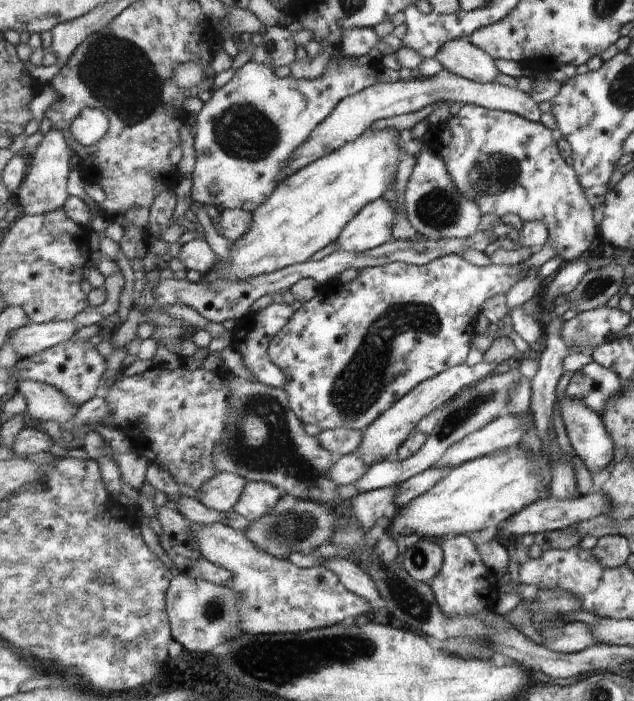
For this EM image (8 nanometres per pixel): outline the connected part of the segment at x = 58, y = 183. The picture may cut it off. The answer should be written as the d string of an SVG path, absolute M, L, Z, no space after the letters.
M52 129L44 138L42 142L38 144L36 154L30 158L31 168L27 175L26 181L20 190L20 204L24 208L20 212L20 217L25 215L40 215L51 211L64 208L64 204L68 200L68 192L66 192L66 180L68 180L68 174L70 174L70 164L68 164L68 158L70 158L70 145L67 144L66 137L63 136L63 132L60 129Z

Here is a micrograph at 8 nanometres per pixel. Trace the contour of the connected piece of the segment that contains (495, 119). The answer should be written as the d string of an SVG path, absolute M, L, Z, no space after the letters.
M464 103L460 112L445 123L446 129L441 134L443 148L440 156L456 189L465 198L476 201L482 215L494 213L500 218L515 213L523 222L542 221L549 231L547 244L554 242L556 256L562 256L564 263L576 261L590 250L597 236L597 224L593 220L594 208L583 186L579 184L579 176L562 160L561 151L548 128L515 113L492 111L471 103Z

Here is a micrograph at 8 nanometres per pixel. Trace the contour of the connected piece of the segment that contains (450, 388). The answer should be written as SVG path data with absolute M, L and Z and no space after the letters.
M480 362L475 366L469 367L466 364L460 364L459 367L453 367L447 371L443 371L440 375L434 376L432 379L424 380L423 383L416 387L397 402L389 411L380 415L379 419L366 428L363 432L362 446L359 448L359 456L363 458L365 464L372 466L375 463L380 463L382 460L393 460L396 458L398 448L406 442L406 440L418 428L419 421L424 419L424 416L429 416L433 412L437 412L440 407L452 399L455 399L463 390L480 383L484 376L498 368L499 365L494 362Z

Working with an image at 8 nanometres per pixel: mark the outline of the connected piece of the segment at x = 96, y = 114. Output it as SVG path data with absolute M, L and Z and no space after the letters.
M87 107L72 122L70 133L72 137L85 146L94 145L104 138L108 132L109 121L106 114L98 108Z

